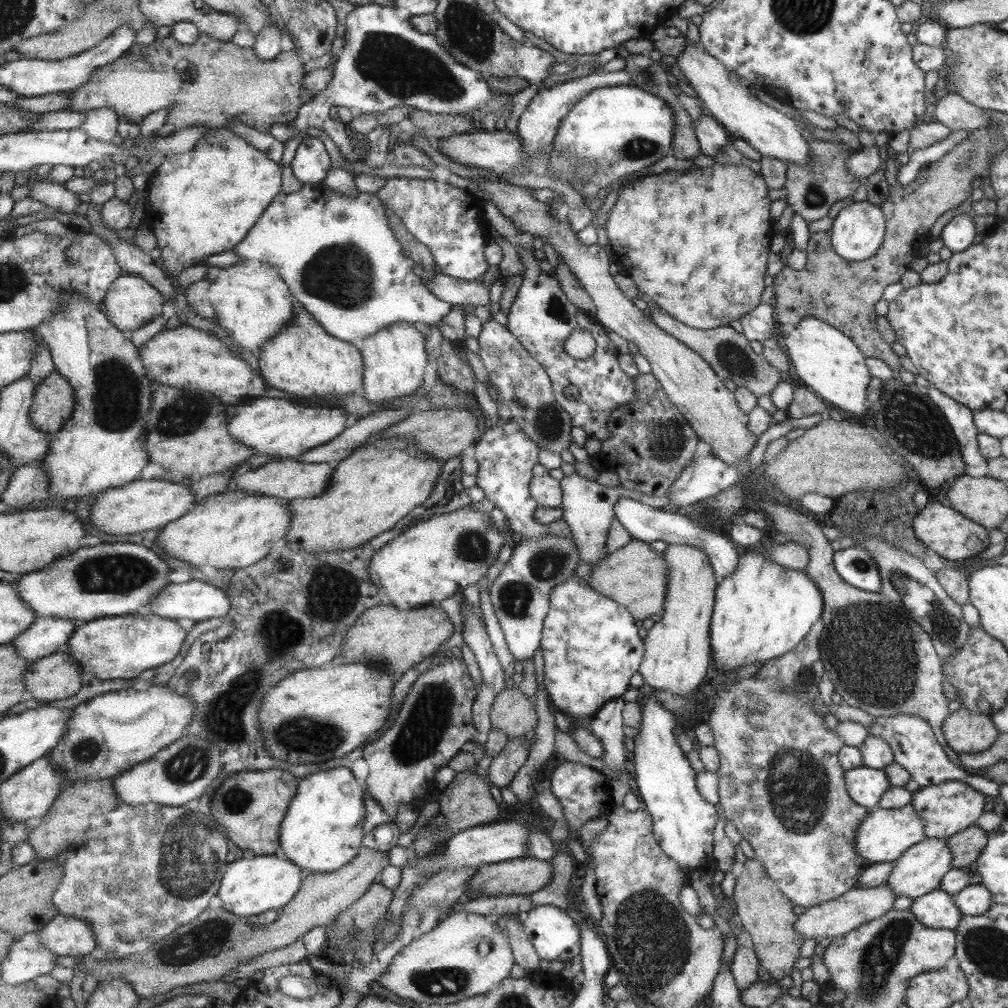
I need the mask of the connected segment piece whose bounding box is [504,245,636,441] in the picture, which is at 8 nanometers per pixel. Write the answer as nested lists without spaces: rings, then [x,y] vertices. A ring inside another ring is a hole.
[[[536,246],[516,250],[524,271],[520,274],[521,283],[507,313],[507,324],[504,327],[514,333],[519,344],[545,369],[556,404],[570,414],[572,426],[585,431],[587,437],[605,440],[609,438],[607,420],[611,412],[634,400],[634,380],[619,369],[618,352],[599,323],[591,322],[586,313],[567,300],[557,279],[547,278],[539,272],[539,262],[533,256],[533,247]],[[577,329],[589,331],[595,343],[593,355],[582,361],[571,358],[563,349],[567,335]],[[567,386],[575,386],[577,389],[575,400],[563,394]]]

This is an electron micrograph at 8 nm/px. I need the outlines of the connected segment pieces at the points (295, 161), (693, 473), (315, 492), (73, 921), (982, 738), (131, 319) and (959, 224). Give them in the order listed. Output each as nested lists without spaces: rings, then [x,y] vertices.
[[[303,134],[291,160],[290,168],[301,184],[317,184],[321,183],[329,173],[330,162],[321,138]]]
[[[708,455],[692,460],[671,484],[667,492],[669,503],[664,509],[675,512],[681,506],[690,508],[692,504],[726,491],[737,482],[737,469],[719,458]]]
[[[293,459],[280,460],[263,464],[255,470],[243,472],[243,474],[230,474],[229,482],[230,488],[241,489],[245,493],[253,493],[253,495],[277,497],[290,501],[293,499],[306,499],[321,496],[323,490],[330,484],[331,472],[334,466],[326,463],[312,464],[301,463]]]
[[[59,914],[39,934],[42,944],[57,956],[81,958],[97,953],[96,932],[79,917]]]
[[[959,707],[942,723],[942,733],[955,753],[976,753],[991,747],[999,732],[989,714]]]
[[[123,274],[107,292],[105,312],[114,325],[128,334],[159,316],[166,301],[143,277]]]
[[[963,213],[956,214],[940,232],[939,238],[942,240],[943,246],[952,253],[965,251],[973,242],[975,226],[969,215],[971,214],[967,214],[967,216],[963,216]]]

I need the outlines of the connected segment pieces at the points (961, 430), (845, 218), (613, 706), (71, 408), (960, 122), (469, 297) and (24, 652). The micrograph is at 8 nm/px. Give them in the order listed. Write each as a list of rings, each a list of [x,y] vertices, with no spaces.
[[[931,386],[927,387],[926,396],[935,403],[935,407],[946,417],[947,423],[954,429],[955,440],[962,448],[964,464],[969,467],[986,463],[987,460],[983,459],[978,452],[976,442],[978,430],[975,429],[972,420],[972,411],[944,396],[939,390]]]
[[[855,201],[842,208],[832,220],[830,244],[834,251],[851,262],[867,260],[882,244],[883,222],[879,207],[865,201]]]
[[[621,697],[603,704],[593,719],[587,721],[587,730],[601,743],[601,756],[604,764],[611,769],[611,779],[620,779],[625,773],[626,750],[623,743],[622,708],[625,701]]]
[[[56,371],[45,378],[43,383],[36,385],[33,407],[31,408],[31,421],[34,426],[44,433],[53,434],[65,427],[74,416],[76,410],[76,391],[63,373]]]
[[[959,94],[938,95],[937,102],[930,106],[930,109],[933,121],[947,126],[949,132],[961,129],[975,130],[975,128],[987,126],[989,122],[989,117],[982,108],[969,104]]]
[[[437,272],[429,280],[423,278],[423,286],[451,306],[461,305],[467,309],[475,306],[495,308],[489,302],[489,289],[483,287],[478,280],[459,280]]]
[[[38,617],[38,620],[29,626],[29,630],[23,632],[12,644],[17,647],[19,655],[25,658],[27,663],[33,664],[59,650],[64,650],[77,625],[79,623],[73,619]]]

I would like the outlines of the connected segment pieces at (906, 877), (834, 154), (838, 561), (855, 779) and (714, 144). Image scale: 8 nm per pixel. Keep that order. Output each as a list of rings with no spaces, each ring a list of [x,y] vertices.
[[[924,838],[903,852],[892,864],[893,869],[885,882],[886,886],[890,886],[896,898],[902,895],[913,900],[938,889],[943,876],[952,868],[951,851],[944,839]]]
[[[820,137],[817,140],[807,141],[809,145],[809,162],[807,164],[793,164],[785,162],[786,202],[793,209],[794,214],[799,214],[807,223],[819,220],[826,216],[827,210],[837,200],[852,196],[860,185],[859,178],[855,178],[851,172],[847,172],[847,157],[855,150],[839,144],[839,142],[827,142]]]
[[[853,545],[835,551],[834,563],[835,572],[847,584],[854,585],[863,592],[879,593],[879,588],[881,588],[879,570],[875,565],[875,560],[871,559],[871,555],[867,555],[867,551],[863,551],[861,547]]]
[[[861,765],[845,772],[845,784],[847,795],[851,796],[855,803],[870,810],[877,806],[879,798],[890,786],[890,781],[882,769]]]
[[[700,114],[699,119],[692,122],[692,126],[700,153],[705,156],[715,156],[725,144],[728,144],[727,142],[730,142],[725,129],[713,117]]]

